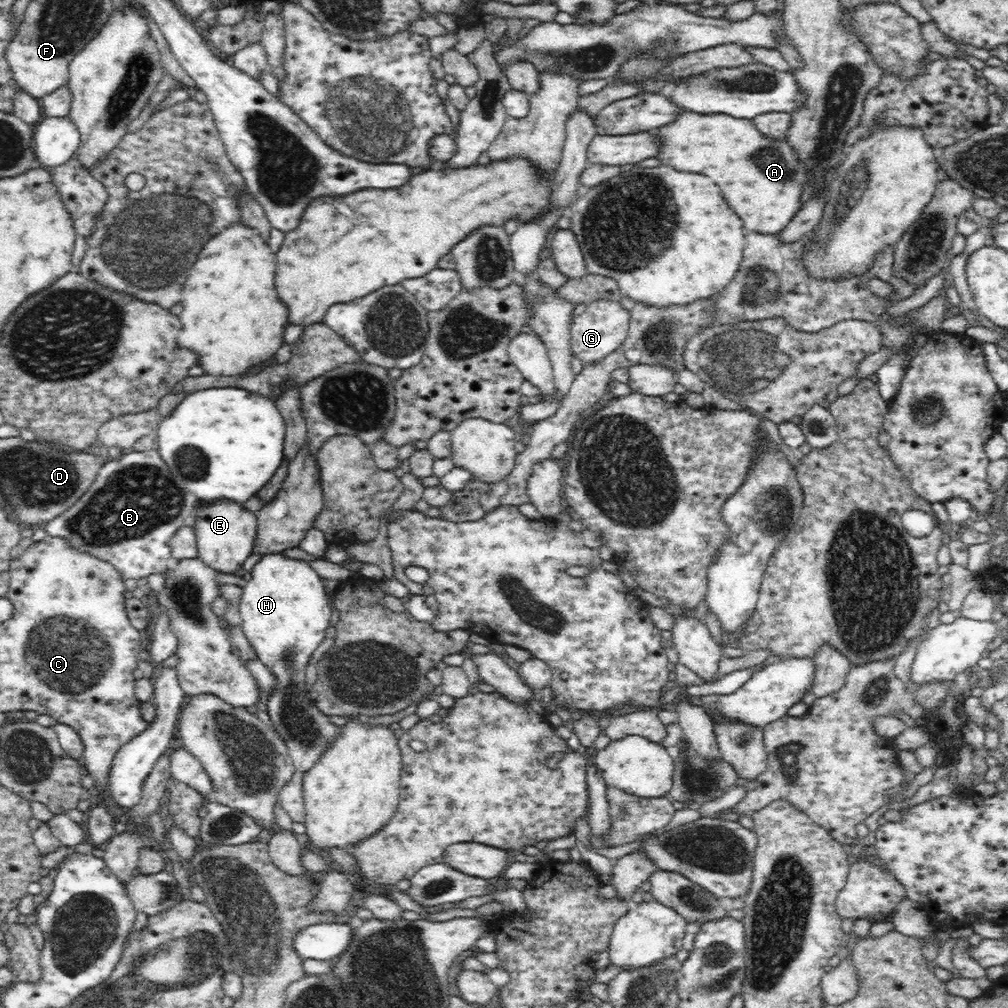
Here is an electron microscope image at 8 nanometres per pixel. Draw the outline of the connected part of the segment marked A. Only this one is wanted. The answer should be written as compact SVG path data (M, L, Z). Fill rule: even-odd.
M684 110L672 122L653 132L657 150L662 150L654 157L660 158L661 162L670 164L676 170L710 176L722 188L724 198L732 206L732 210L742 218L746 232L780 234L799 211L800 200L802 200L802 180L806 180L802 172L807 171L804 170L802 162L796 158L794 150L791 150L790 143L762 134L751 119L729 115L698 115Z

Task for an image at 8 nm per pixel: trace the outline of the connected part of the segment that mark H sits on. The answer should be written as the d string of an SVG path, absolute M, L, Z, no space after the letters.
M268 553L261 558L251 570L252 578L243 587L240 600L241 629L257 652L257 658L276 676L276 688L268 695L267 714L272 720L273 728L284 740L296 771L308 772L318 760L328 744L332 742L339 726L334 725L328 717L307 700L306 666L312 652L324 642L326 630L335 619L335 611L328 601L324 590L324 579L304 560L288 560L282 554Z

